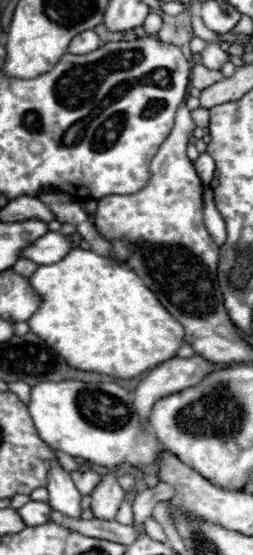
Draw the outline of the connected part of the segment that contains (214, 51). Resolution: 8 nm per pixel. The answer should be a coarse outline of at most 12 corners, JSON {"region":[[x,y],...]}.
{"region":[[216,42],[200,52],[198,64],[220,70],[228,54]]}

